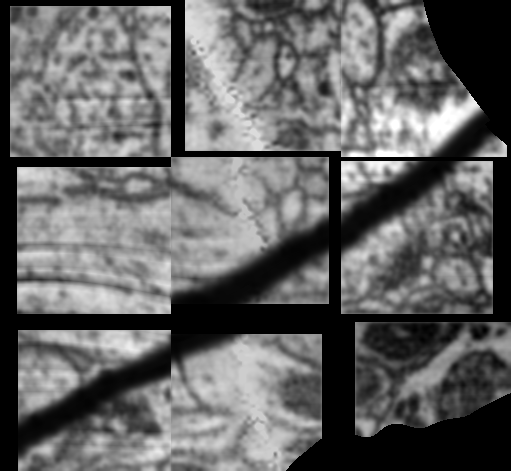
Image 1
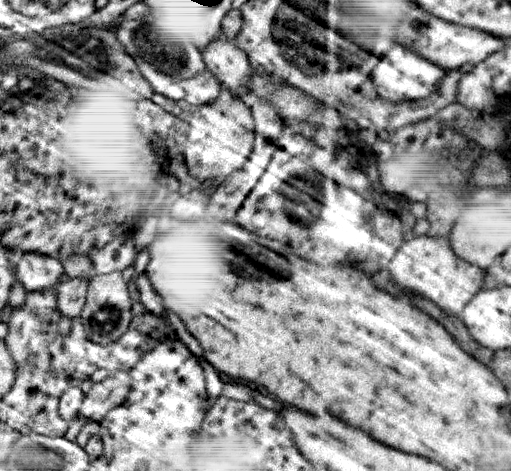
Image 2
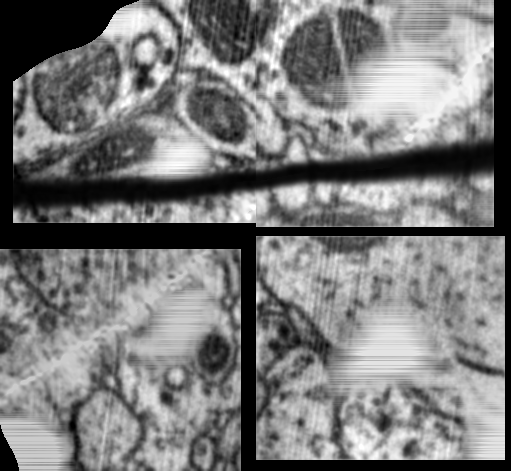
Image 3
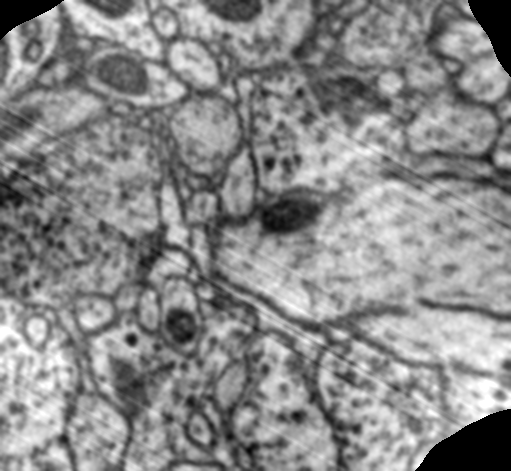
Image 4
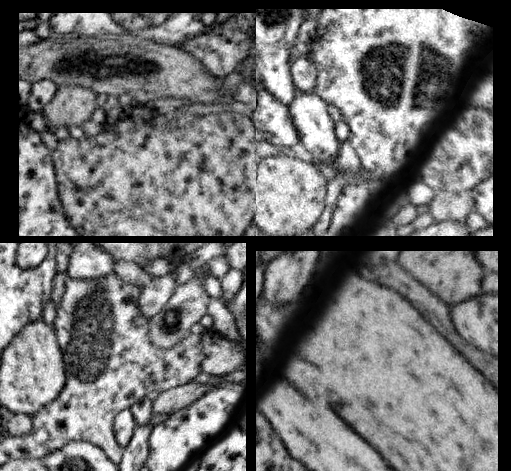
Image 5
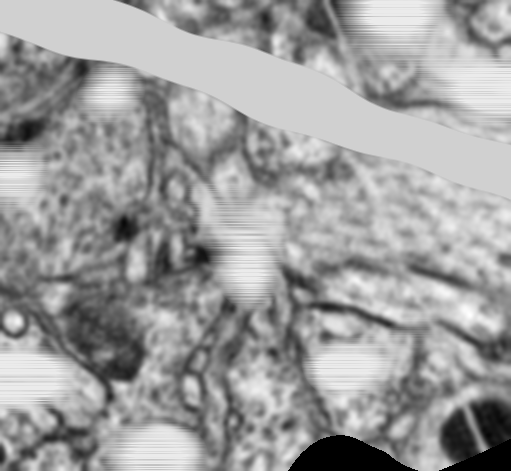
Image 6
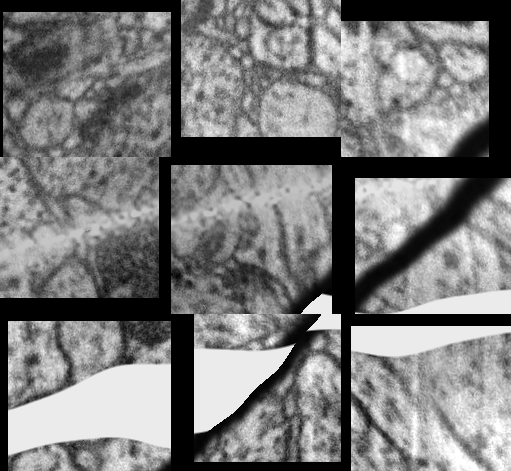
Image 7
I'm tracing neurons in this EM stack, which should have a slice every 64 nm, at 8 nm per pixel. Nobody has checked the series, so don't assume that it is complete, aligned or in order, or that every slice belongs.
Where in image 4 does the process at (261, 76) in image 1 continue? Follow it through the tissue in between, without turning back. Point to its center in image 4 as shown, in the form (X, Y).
(229, 387)

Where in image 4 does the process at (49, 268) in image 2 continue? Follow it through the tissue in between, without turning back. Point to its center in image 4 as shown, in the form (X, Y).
(92, 314)

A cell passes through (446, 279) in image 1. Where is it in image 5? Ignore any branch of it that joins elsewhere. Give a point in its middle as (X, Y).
(72, 106)

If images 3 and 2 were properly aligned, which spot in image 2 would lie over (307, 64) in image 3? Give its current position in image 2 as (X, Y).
(296, 29)

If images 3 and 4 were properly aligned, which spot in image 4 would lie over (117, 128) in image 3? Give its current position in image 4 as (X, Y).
(15, 98)

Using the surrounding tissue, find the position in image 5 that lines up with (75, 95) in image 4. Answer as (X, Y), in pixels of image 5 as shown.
(222, 78)

